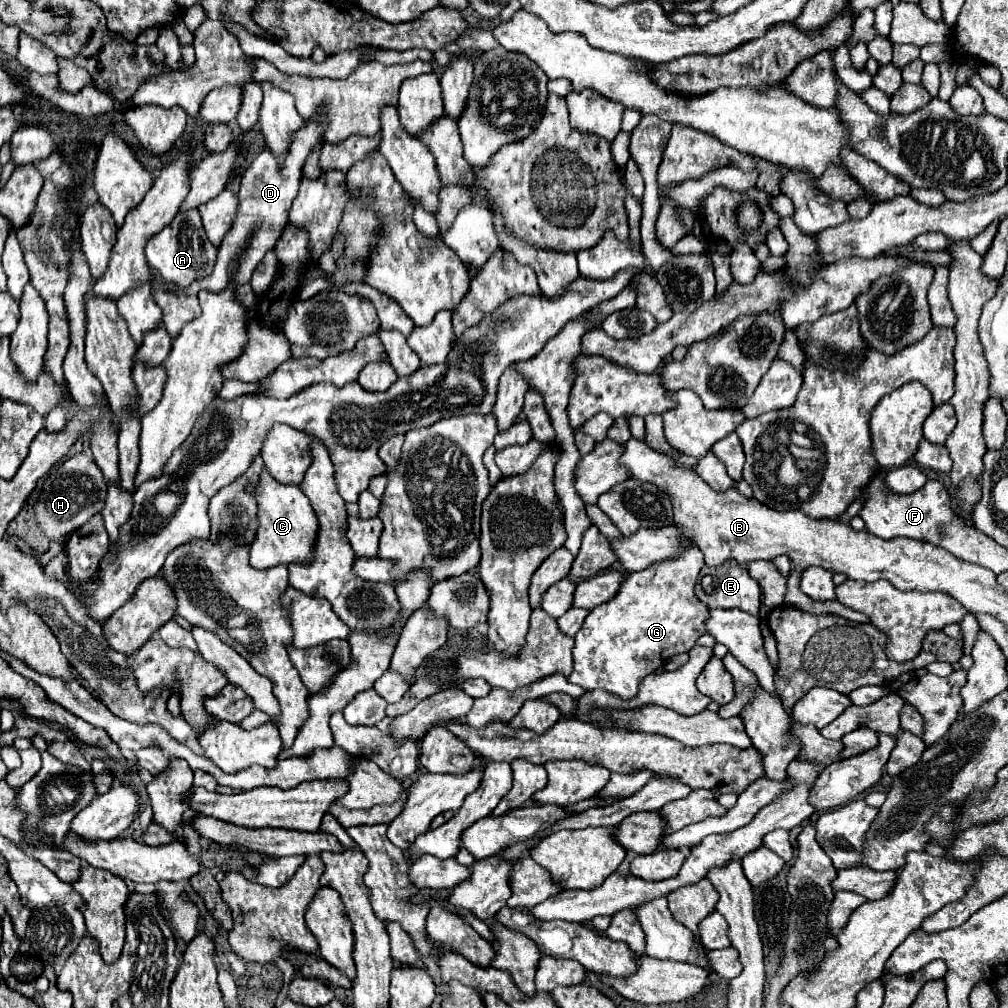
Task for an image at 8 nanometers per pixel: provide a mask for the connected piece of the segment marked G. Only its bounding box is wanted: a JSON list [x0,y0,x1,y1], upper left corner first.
[569,547,709,699]

